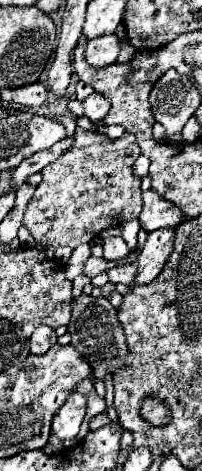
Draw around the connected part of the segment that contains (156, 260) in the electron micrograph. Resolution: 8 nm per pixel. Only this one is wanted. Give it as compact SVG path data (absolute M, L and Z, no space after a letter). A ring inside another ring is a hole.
M161 228L149 232L145 246L137 252L139 274L135 278L135 284L147 284L161 274L163 266L167 264L173 252L173 240L175 240L175 230Z

